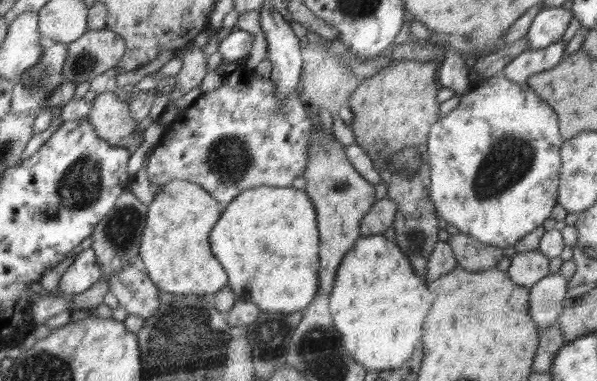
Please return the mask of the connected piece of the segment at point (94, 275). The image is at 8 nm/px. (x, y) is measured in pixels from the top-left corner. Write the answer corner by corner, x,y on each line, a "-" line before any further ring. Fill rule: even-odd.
92,247
78,249
70,267
62,274
58,282
61,294
78,294
88,290
95,282
102,278
102,269
98,265

